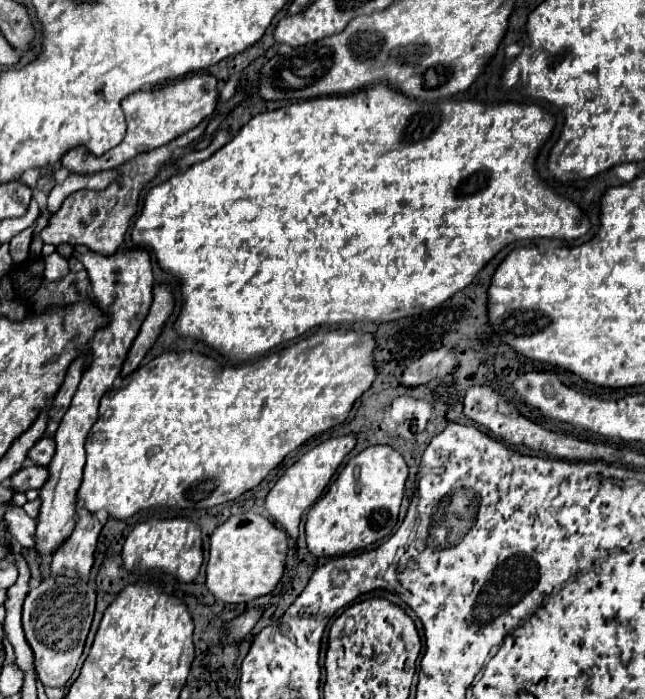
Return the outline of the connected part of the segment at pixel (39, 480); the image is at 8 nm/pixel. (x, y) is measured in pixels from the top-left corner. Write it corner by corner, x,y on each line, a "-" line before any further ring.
28,464
28,466
24,466
20,472
16,472
16,474
10,478
10,486
12,486
16,492
26,492
26,490
30,490
30,488
40,490
42,484
46,482
46,476
50,476
50,474
46,472
46,466

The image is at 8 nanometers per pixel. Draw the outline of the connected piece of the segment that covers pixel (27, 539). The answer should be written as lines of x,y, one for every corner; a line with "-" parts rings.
8,504
6,516
4,516
10,534
22,548
34,548
34,532
36,532
36,520
30,518
22,508

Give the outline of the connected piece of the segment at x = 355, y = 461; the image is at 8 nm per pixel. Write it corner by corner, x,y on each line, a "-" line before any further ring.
370,446
350,458
330,490
310,508
306,516
306,544
312,556
332,558
362,550
388,538
398,524
408,466
398,450

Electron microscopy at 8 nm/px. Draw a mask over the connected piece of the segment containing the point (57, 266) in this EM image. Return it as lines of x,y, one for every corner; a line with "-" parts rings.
58,252
44,256
42,262
44,262
44,278
46,280
60,280
62,276
68,274
68,262

